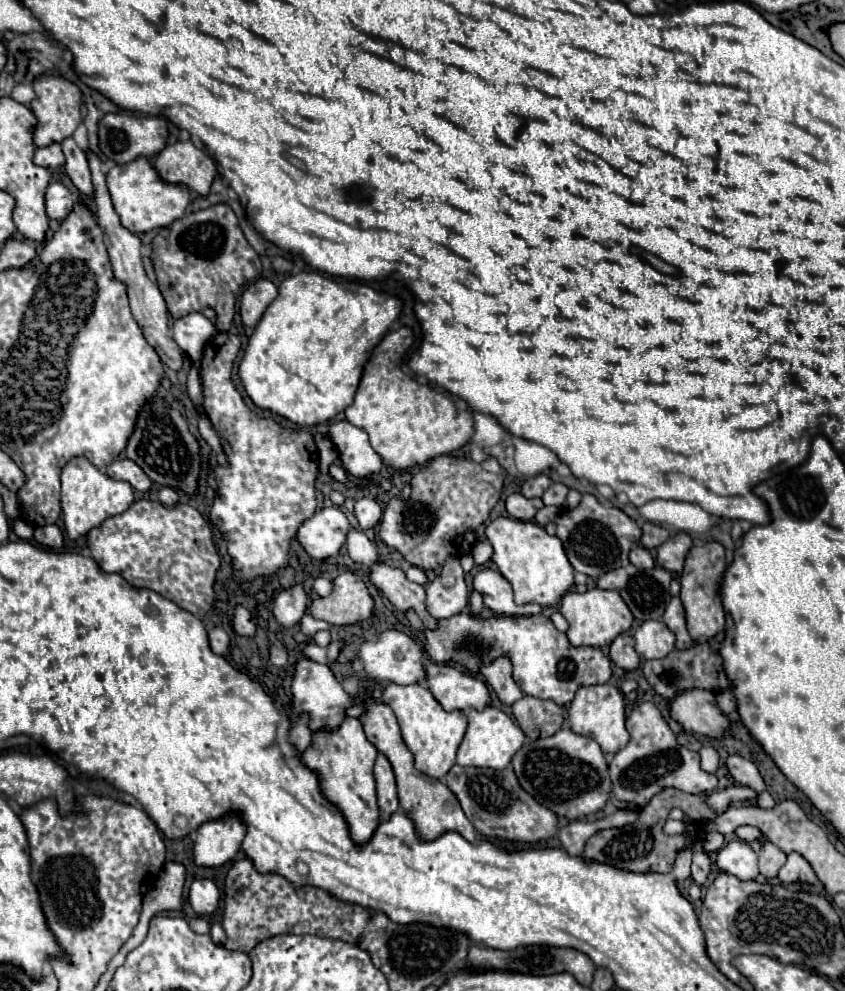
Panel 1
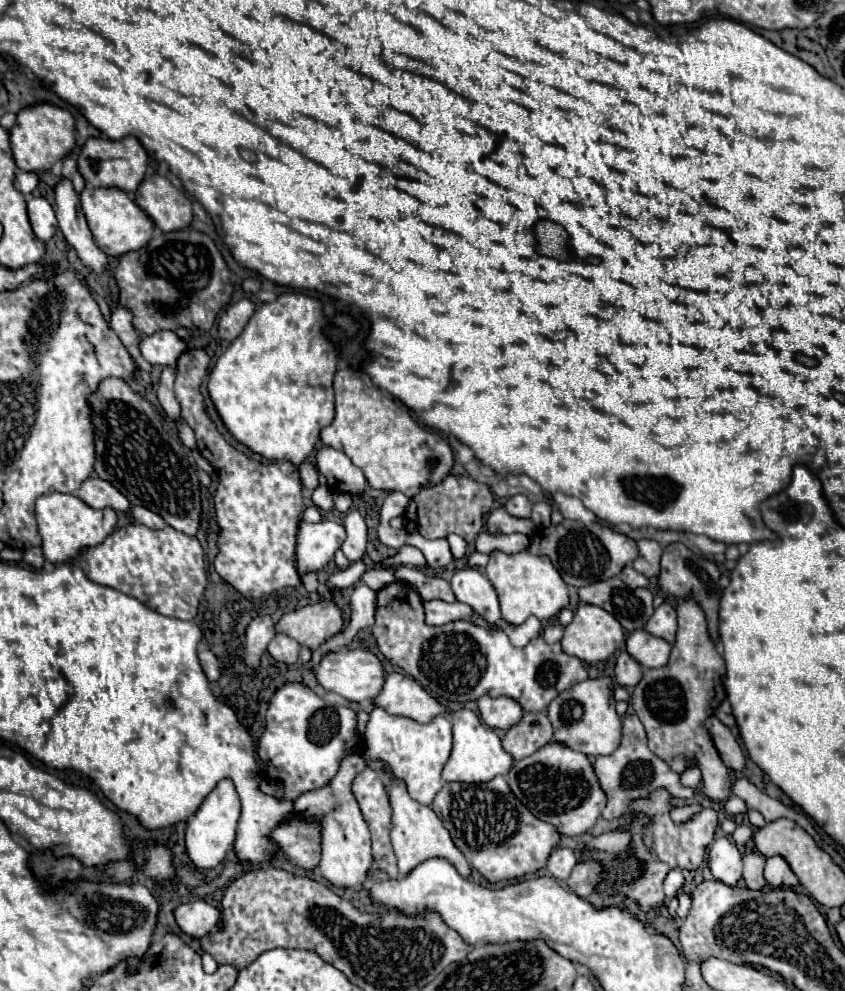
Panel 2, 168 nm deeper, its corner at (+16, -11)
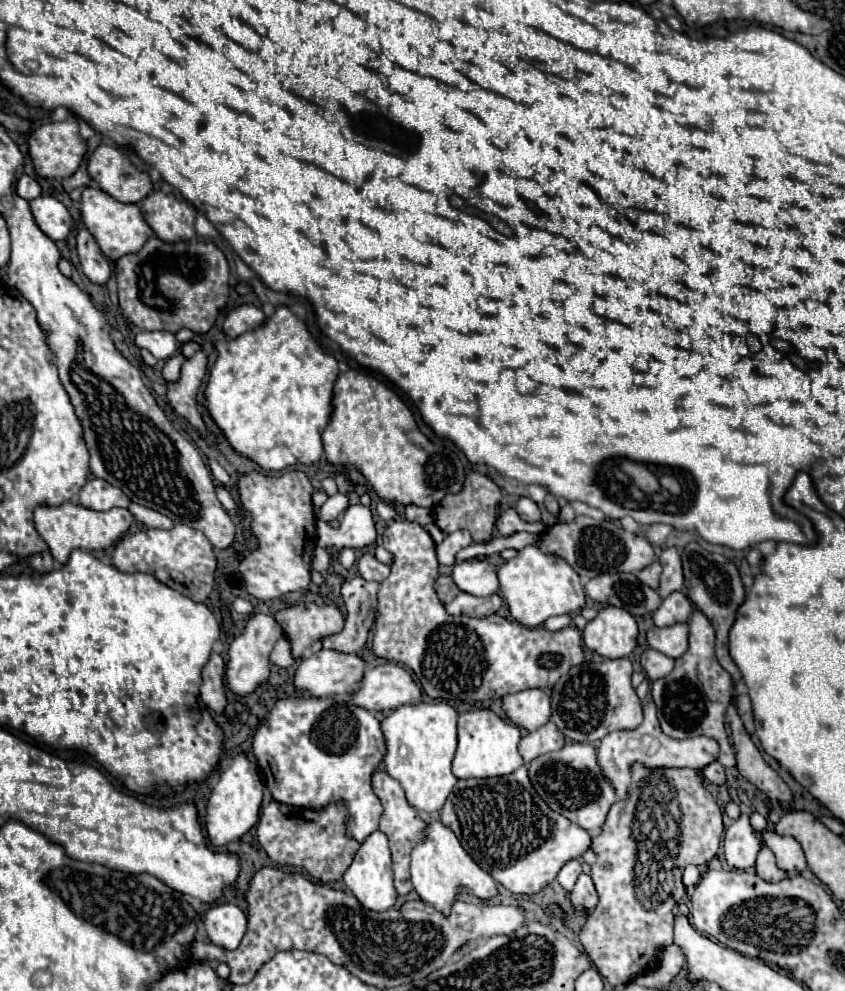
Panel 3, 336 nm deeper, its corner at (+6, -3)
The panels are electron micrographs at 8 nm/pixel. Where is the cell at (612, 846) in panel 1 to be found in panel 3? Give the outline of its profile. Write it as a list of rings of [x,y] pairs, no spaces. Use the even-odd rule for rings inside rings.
[[[582,874],[570,894],[570,902],[576,908],[576,912],[592,912],[596,902],[598,902],[598,894],[594,888],[594,882],[588,874]]]

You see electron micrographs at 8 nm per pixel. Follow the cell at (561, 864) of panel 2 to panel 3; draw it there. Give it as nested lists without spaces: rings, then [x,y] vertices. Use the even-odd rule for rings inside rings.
[[[574,860],[574,862],[568,862],[560,872],[558,872],[558,882],[560,886],[566,890],[566,892],[572,892],[578,876],[582,874],[582,864],[580,860]]]

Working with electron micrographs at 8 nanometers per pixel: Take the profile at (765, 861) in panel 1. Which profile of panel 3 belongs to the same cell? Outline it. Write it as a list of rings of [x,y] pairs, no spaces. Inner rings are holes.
[[[766,846],[760,850],[754,868],[756,868],[756,874],[758,874],[762,880],[766,880],[766,882],[780,882],[780,880],[786,878],[786,872],[776,866],[772,850],[766,848]]]

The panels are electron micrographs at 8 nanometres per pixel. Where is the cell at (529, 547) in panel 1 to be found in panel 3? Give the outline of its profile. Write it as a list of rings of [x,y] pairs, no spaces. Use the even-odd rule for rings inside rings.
[[[536,546],[522,548],[512,560],[498,568],[500,596],[506,600],[510,616],[526,628],[542,626],[550,616],[580,612],[586,604],[586,594],[580,584],[578,574],[560,558],[550,558],[542,554]]]

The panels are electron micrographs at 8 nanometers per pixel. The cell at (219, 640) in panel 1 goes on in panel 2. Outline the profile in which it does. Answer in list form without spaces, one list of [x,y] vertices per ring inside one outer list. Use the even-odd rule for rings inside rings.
[[[202,650],[198,652],[200,658],[200,666],[204,668],[204,674],[210,682],[216,682],[220,678],[220,662],[216,658],[216,654],[212,650]]]

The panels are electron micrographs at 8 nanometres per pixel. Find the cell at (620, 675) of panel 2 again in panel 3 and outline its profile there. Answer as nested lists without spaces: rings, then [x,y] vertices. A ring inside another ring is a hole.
[[[652,648],[642,652],[640,664],[642,664],[642,670],[646,672],[648,680],[664,678],[664,676],[668,676],[674,670],[674,658],[668,658],[662,652],[652,650]]]

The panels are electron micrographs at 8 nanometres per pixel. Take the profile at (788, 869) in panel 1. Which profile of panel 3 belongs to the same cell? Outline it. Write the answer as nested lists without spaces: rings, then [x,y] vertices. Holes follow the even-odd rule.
[[[774,830],[762,832],[764,844],[774,852],[776,864],[788,872],[788,876],[800,874],[806,870],[806,858],[802,846],[792,836],[778,836]]]

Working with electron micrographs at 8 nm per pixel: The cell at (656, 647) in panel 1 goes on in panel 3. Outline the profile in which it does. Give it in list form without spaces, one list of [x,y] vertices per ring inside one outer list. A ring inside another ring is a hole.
[[[678,622],[668,628],[650,628],[648,634],[650,648],[670,656],[680,658],[688,650],[688,622]]]

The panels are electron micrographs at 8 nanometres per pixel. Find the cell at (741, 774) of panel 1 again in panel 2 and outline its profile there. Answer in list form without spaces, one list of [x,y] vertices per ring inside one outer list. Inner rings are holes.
[[[688,596],[676,606],[678,634],[670,652],[670,660],[662,668],[644,670],[642,680],[632,692],[632,706],[646,728],[650,750],[662,758],[674,772],[684,772],[688,760],[694,762],[704,776],[704,794],[712,800],[724,802],[730,796],[728,768],[722,764],[710,734],[704,730],[704,720],[712,708],[718,708],[726,698],[720,676],[724,674],[724,660],[716,650],[710,634],[706,614],[700,604]]]

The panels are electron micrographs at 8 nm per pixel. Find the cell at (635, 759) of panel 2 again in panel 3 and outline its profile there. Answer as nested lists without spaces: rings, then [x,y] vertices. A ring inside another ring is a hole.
[[[644,706],[644,722],[634,730],[616,730],[602,738],[598,748],[598,766],[602,768],[604,776],[616,788],[618,798],[626,798],[626,788],[630,784],[630,766],[634,762],[642,762],[648,768],[696,768],[702,770],[710,762],[718,758],[718,742],[706,736],[674,740],[660,730],[660,722],[656,718],[656,706]]]

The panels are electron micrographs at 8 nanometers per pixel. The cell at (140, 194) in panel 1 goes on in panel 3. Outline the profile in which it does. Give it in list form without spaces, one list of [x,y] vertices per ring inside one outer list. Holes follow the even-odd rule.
[[[98,186],[84,188],[82,198],[80,198],[80,214],[82,214],[82,224],[94,236],[102,254],[112,262],[116,262],[118,258],[122,258],[126,254],[138,252],[144,246],[144,242],[154,236],[152,228],[146,224],[138,206],[114,202],[114,198],[110,198],[108,194],[102,194],[102,190],[98,190]]]

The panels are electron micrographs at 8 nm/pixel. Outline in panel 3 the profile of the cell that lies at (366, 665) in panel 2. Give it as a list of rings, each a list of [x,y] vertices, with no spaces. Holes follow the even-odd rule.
[[[320,650],[302,658],[292,684],[296,690],[308,692],[316,698],[328,698],[336,694],[348,694],[358,686],[364,660],[356,654],[338,654],[336,650]]]

